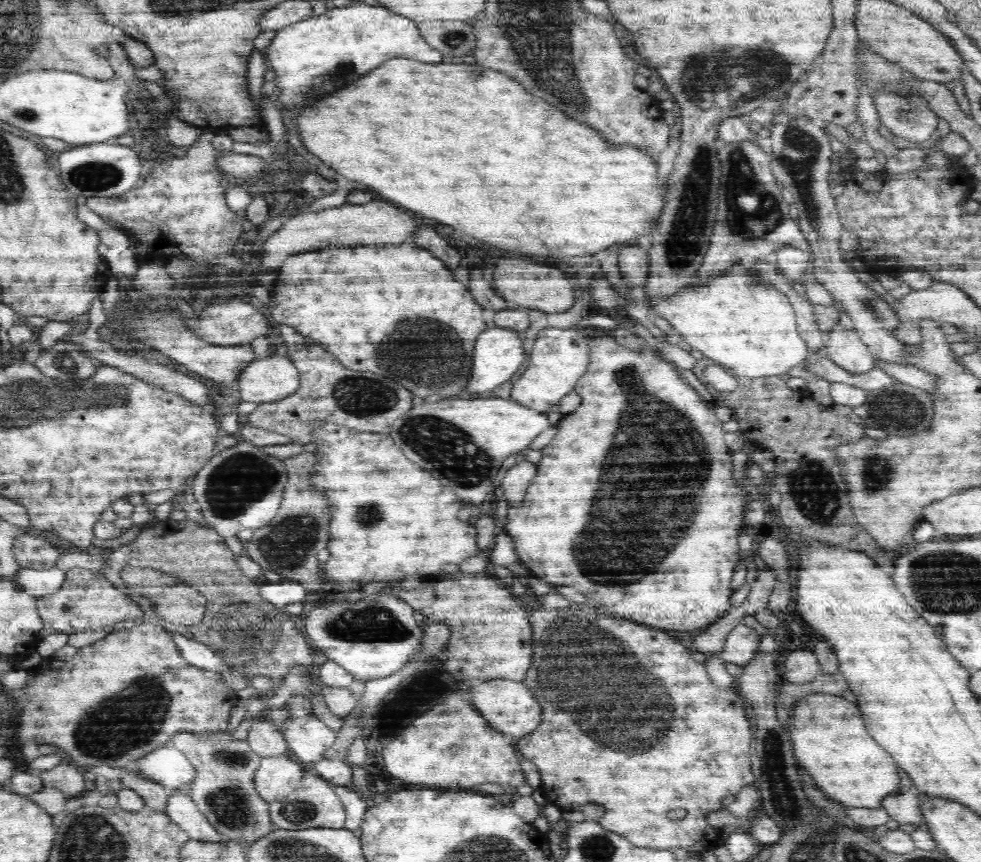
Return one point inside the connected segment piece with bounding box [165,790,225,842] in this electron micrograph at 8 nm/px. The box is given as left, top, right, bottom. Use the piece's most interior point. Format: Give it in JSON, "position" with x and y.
{"position":[181,808]}

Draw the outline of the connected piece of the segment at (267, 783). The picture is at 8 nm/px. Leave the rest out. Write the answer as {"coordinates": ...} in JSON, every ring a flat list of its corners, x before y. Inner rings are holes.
{"coordinates":[[267,756,267,758,261,758,253,780,254,790,265,802,278,801,298,786,307,771,307,767,295,757]]}

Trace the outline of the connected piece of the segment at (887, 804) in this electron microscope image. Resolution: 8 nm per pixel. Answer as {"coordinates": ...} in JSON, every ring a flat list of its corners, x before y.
{"coordinates":[[914,784,907,791,898,790,888,795,882,802,882,809,891,816,893,825,916,824,925,829,920,813,920,791]]}

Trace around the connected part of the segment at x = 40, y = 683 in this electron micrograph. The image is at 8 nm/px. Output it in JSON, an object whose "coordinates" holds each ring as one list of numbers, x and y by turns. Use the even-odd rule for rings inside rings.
{"coordinates":[[131,628,124,632,115,631,92,645,77,649,73,657,66,660,68,666,56,664,35,669,26,688,30,704,22,712,18,740,36,740,36,744,56,746,66,760,79,769,88,770,93,766,124,769,178,735,212,737,228,732,230,709,239,700,237,692,230,689,228,694,229,688,221,673,188,664,172,638,173,635,164,630,142,632]]}

